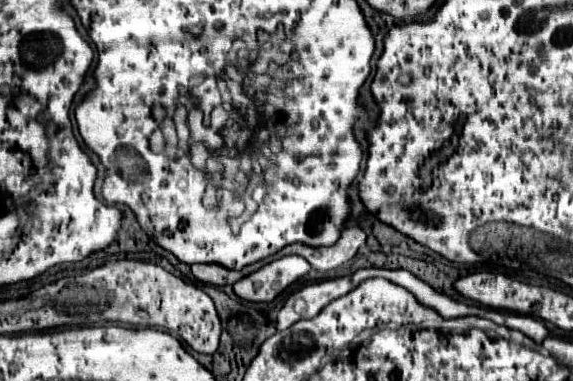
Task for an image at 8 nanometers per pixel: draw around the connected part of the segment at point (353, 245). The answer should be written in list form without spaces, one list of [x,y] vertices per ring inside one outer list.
[[[349,226],[343,230],[339,242],[333,246],[309,248],[305,244],[289,244],[283,248],[285,252],[277,252],[273,258],[297,254],[297,256],[303,256],[317,270],[333,270],[349,262],[357,254],[357,250],[365,244],[365,240],[367,240],[367,234],[359,226]]]

